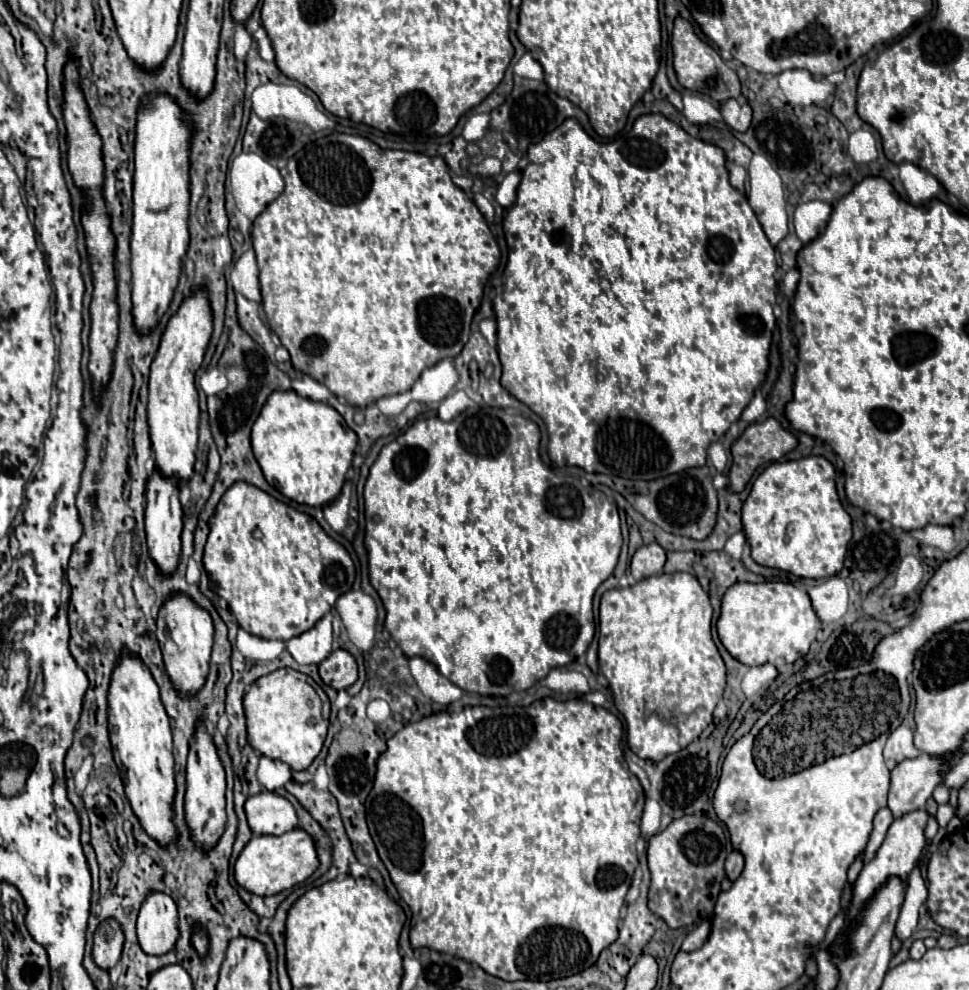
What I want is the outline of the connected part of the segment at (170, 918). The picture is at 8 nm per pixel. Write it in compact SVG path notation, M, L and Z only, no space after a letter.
M149 893L137 917L137 937L145 953L163 955L179 937L177 905L165 893Z

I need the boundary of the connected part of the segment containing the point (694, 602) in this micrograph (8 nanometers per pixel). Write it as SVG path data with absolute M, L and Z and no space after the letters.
M661 573L657 577L643 579L643 581L635 583L633 587L617 587L617 589L603 593L601 607L599 607L599 667L601 667L601 673L609 681L609 689L613 693L615 707L625 717L627 733L629 733L629 747L635 755L639 755L643 759L651 759L651 761L663 761L667 755L685 749L713 721L713 709L717 707L717 703L723 697L727 673L725 673L725 663L723 663L719 649L711 635L711 619L713 619L713 607L709 605L709 595L701 589L701 585L697 585L697 577L693 577L691 573L671 573L671 575Z

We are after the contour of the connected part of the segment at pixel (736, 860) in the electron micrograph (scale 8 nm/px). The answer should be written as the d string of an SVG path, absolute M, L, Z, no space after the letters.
M731 851L731 855L729 855L727 861L725 861L725 871L727 871L727 877L729 877L731 881L735 881L735 879L741 875L743 863L745 863L743 855L741 855L739 851Z

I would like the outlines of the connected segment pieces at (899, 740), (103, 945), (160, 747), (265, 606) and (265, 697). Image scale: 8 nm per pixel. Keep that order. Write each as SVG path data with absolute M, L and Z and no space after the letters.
M901 723L887 739L885 745L885 763L889 769L893 769L897 763L905 759L917 757L921 751L913 743L913 729L907 723Z
M105 919L99 923L95 931L95 945L93 945L93 959L101 969L111 969L117 965L121 957L125 935L121 933L121 925L117 921Z
M123 655L113 671L109 687L109 733L127 799L141 827L161 847L177 843L179 833L173 823L175 759L171 725L159 699L159 687L139 657Z
M235 483L221 497L215 515L209 521L209 539L203 565L209 579L217 585L219 597L229 603L241 629L263 639L287 641L309 631L325 613L331 611L337 597L347 593L355 581L355 565L341 543L331 539L321 525L305 513L277 501L269 493L249 483Z
M277 669L259 677L245 695L243 705L249 743L257 753L279 759L295 771L307 769L319 755L327 735L327 725L321 717L321 699L309 685L307 675L295 669Z

